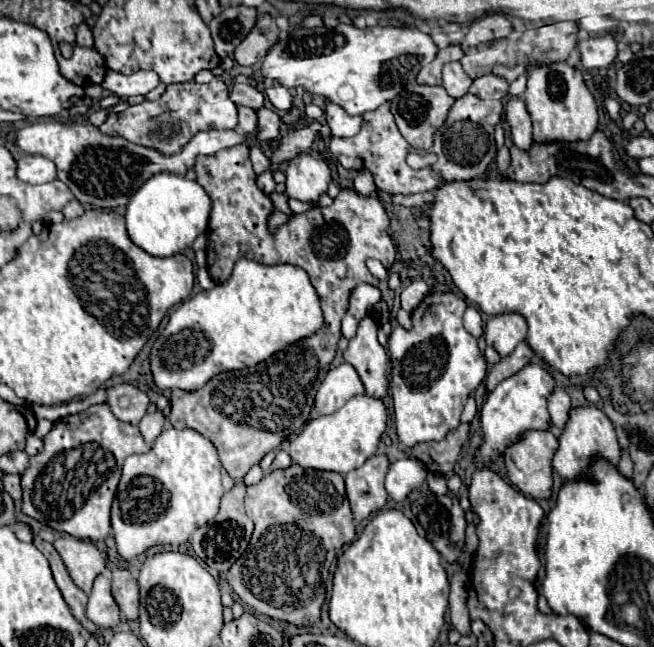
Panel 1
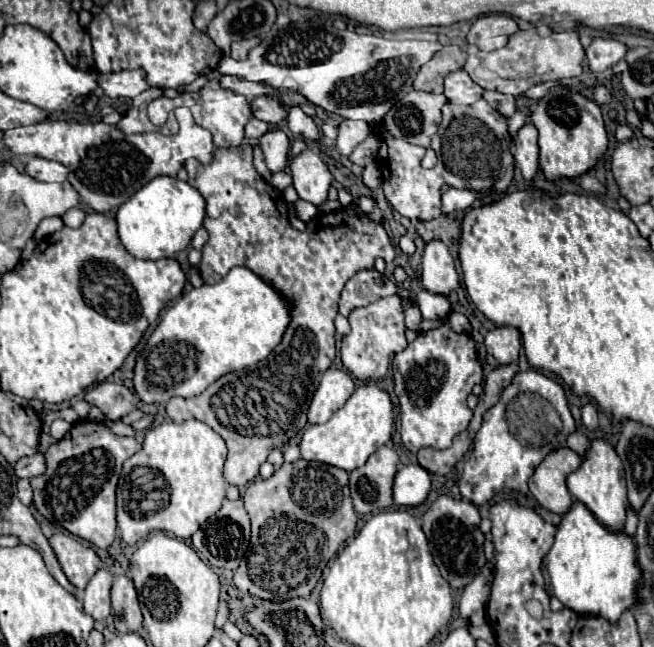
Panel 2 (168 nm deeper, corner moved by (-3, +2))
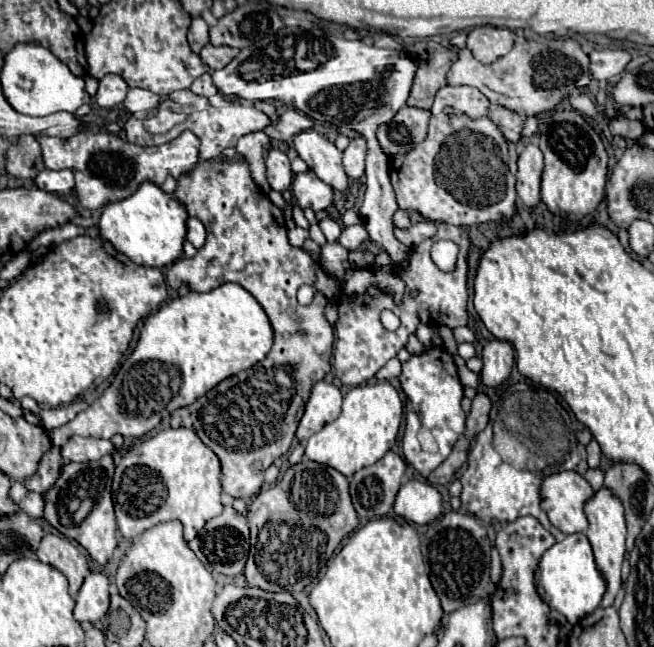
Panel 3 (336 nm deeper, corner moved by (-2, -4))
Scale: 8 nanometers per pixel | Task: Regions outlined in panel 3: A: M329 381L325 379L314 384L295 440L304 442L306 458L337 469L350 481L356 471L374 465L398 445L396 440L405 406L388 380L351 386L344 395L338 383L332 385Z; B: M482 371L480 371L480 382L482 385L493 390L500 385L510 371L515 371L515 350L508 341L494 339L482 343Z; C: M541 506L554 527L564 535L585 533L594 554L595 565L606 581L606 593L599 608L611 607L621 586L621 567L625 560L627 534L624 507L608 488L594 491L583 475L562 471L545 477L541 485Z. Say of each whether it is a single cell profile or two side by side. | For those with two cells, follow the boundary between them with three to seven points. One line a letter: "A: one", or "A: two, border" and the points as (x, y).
A: two, border (343, 395), (340, 411), (336, 418), (303, 441)
B: one
C: two, border (595, 492), (584, 506), (584, 512), (587, 517), (585, 532)

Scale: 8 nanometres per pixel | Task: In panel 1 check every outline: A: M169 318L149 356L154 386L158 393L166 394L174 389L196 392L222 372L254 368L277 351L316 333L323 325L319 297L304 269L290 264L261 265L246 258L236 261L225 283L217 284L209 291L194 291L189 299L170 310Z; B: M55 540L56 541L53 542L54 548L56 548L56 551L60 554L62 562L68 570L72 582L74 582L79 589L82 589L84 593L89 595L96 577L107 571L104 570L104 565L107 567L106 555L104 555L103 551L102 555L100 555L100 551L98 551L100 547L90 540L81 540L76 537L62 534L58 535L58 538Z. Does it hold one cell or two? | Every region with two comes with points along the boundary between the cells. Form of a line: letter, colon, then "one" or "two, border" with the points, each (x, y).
A: one
B: one

